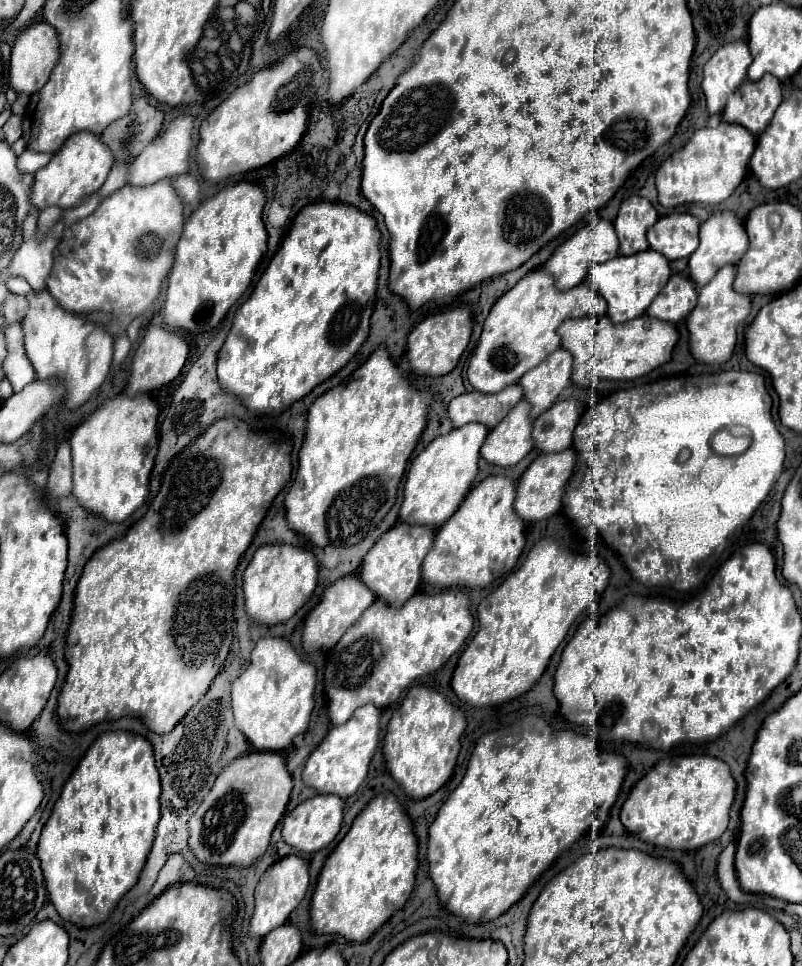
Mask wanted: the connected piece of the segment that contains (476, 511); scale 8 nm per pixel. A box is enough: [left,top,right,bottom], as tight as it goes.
[422,476,524,588]

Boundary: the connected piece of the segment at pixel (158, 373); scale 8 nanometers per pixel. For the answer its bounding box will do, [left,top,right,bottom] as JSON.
[126,326,188,396]

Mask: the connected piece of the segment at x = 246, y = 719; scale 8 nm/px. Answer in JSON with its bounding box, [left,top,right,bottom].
[230,636,314,750]

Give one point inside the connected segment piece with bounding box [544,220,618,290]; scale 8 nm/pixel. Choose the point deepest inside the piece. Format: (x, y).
(569, 264)

